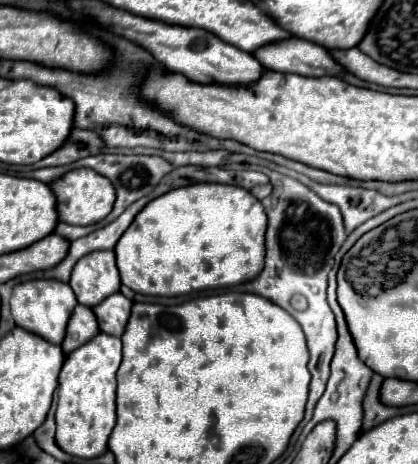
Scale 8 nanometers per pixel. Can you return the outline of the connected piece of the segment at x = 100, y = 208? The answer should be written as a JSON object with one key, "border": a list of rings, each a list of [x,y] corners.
{"border":[[[78,168],[72,170],[68,174],[64,174],[60,180],[50,184],[56,198],[58,198],[58,214],[60,220],[66,224],[78,224],[78,226],[88,226],[88,224],[96,224],[100,220],[104,220],[114,206],[114,198],[116,198],[116,190],[112,188],[112,182],[104,176],[100,176],[98,172],[90,170],[90,168]]]}

